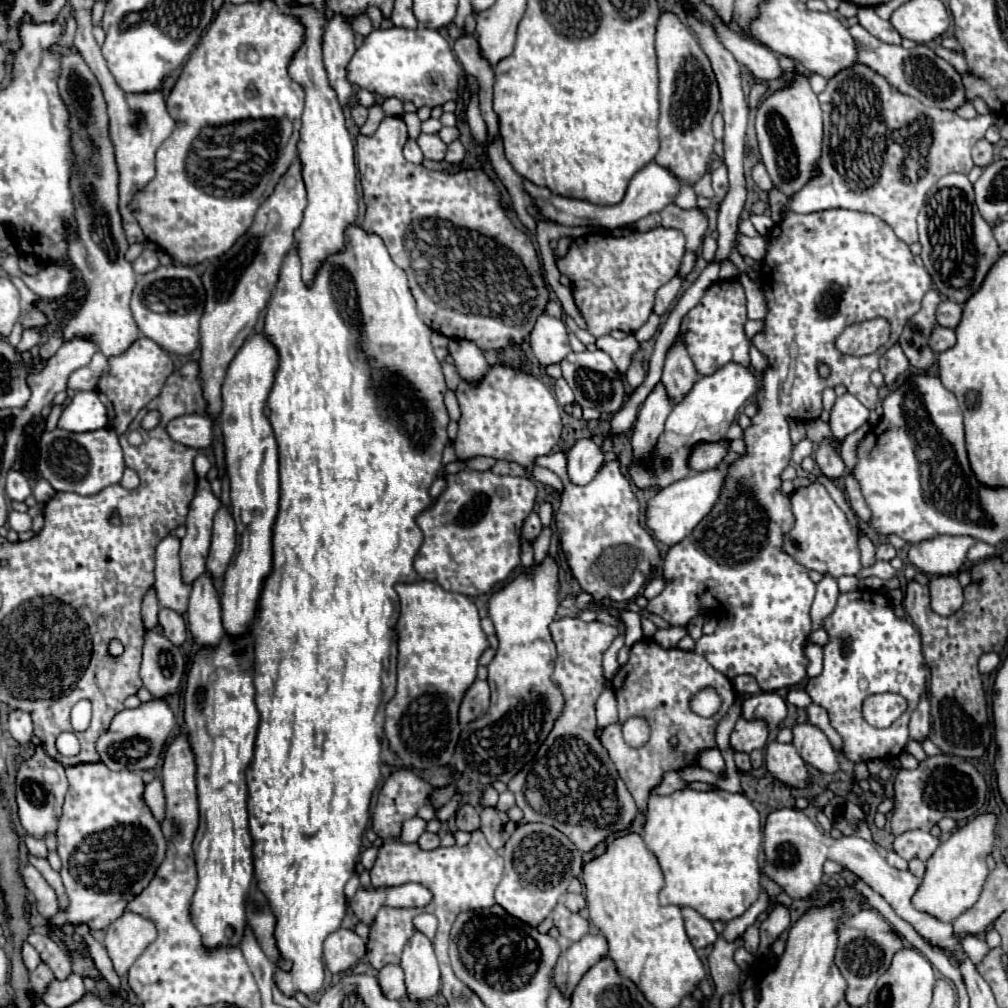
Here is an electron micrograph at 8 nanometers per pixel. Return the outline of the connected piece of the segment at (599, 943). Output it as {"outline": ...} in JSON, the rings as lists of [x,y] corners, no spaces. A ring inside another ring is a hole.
{"outline":[[[586,934],[578,942],[572,942],[570,948],[566,948],[556,962],[554,986],[566,998],[570,998],[586,970],[594,966],[594,962],[598,962],[598,958],[602,956],[608,956],[608,946],[600,934]]]}

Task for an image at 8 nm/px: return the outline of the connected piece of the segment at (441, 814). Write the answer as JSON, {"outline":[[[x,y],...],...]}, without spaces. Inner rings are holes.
{"outline":[[[458,791],[458,793],[454,795],[451,801],[437,812],[437,819],[441,822],[444,822],[452,817],[457,810],[460,798],[461,792]]]}

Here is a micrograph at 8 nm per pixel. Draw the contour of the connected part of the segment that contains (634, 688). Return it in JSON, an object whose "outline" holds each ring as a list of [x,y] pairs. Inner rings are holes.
{"outline":[[[642,638],[632,646],[630,660],[614,676],[612,688],[618,700],[620,724],[630,716],[642,716],[650,722],[650,730],[652,730],[650,740],[644,748],[638,750],[626,746],[620,724],[606,726],[600,734],[600,740],[606,746],[630,794],[634,796],[638,810],[646,814],[648,798],[652,790],[662,782],[666,772],[670,770],[678,772],[682,768],[694,766],[702,750],[716,748],[716,738],[714,738],[716,726],[726,716],[728,708],[734,704],[736,690],[732,682],[724,674],[718,674],[700,654],[684,652],[680,648],[662,648],[650,638]],[[704,686],[714,686],[722,696],[722,708],[712,718],[702,718],[688,708],[688,698]],[[672,736],[678,738],[676,746],[670,744]]]}

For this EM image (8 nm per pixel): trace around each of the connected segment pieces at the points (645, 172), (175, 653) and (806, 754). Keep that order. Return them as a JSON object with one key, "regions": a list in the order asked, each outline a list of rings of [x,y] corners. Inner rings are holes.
{"regions":[[[[652,160],[640,172],[634,174],[634,178],[630,180],[630,186],[626,190],[624,200],[620,204],[614,204],[614,206],[598,206],[598,204],[592,204],[592,202],[586,202],[586,200],[564,198],[564,196],[552,194],[546,188],[534,186],[528,180],[524,180],[524,186],[526,186],[526,192],[536,198],[538,208],[540,208],[544,218],[558,222],[558,224],[566,224],[566,226],[604,226],[604,228],[612,230],[612,228],[620,228],[620,226],[626,226],[630,222],[636,222],[636,220],[652,214],[652,212],[662,212],[668,204],[672,204],[676,200],[682,182],[668,168],[664,168],[664,166],[660,166],[658,162]]],[[[146,630],[142,646],[142,684],[154,698],[176,692],[184,676],[184,658],[180,648],[154,630]]],[[[804,722],[804,724],[796,724],[792,732],[794,732],[792,744],[796,746],[804,762],[808,762],[810,766],[814,766],[824,774],[834,774],[840,768],[828,736],[818,726]]]]}

